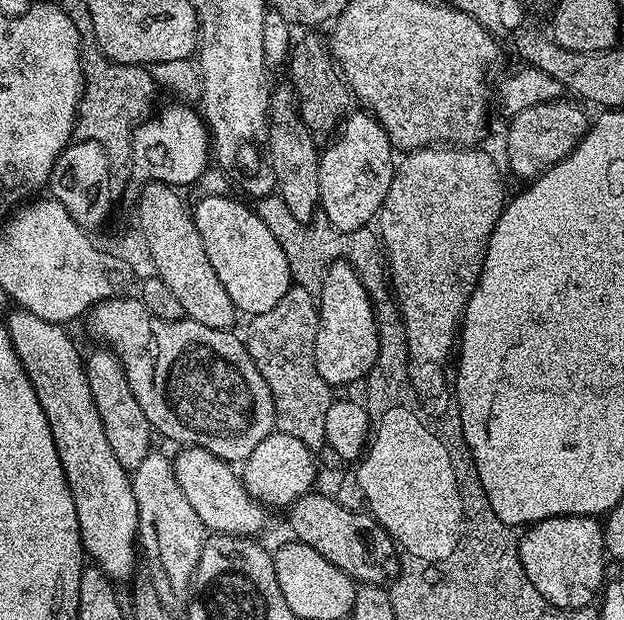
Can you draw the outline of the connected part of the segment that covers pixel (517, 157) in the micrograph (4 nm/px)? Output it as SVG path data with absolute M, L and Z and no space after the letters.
M561 98L555 99L552 103L538 103L521 113L510 116L508 123L511 124L507 127L507 163L511 166L511 171L517 178L523 179L522 181L538 179L550 167L561 162L576 147L580 139L586 135L589 118L587 119L586 113L582 111L584 108L578 102L567 102L566 98Z

